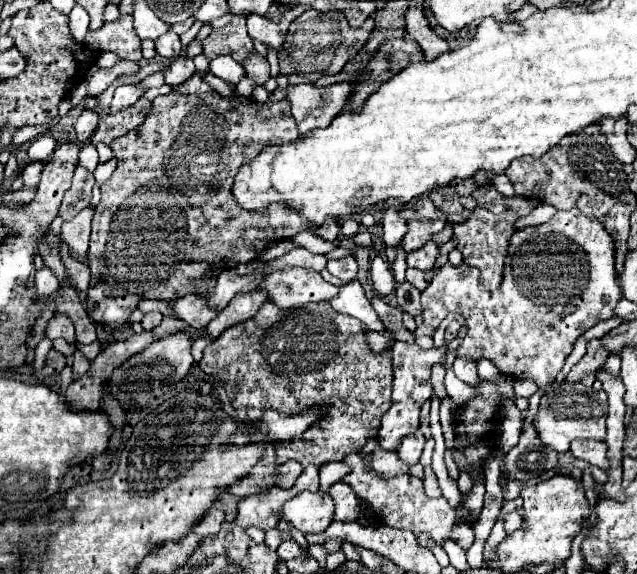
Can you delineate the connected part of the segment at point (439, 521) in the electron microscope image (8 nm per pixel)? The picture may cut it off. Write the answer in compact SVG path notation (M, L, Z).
M355 452L351 456L345 456L343 460L345 464L349 464L353 468L351 474L347 474L343 480L355 490L355 494L369 502L369 506L373 508L375 516L387 524L387 526L393 526L393 528L405 528L405 530L411 530L413 534L419 534L419 532L427 532L437 544L443 544L445 538L449 538L449 532L455 524L455 518L457 516L463 516L467 518L469 516L469 510L463 508L463 504L455 510L447 504L445 498L427 498L425 490L423 490L423 482L409 476L409 474L403 474L399 478L379 478L373 470L371 472L365 472L365 464L363 464L363 454L361 452Z

